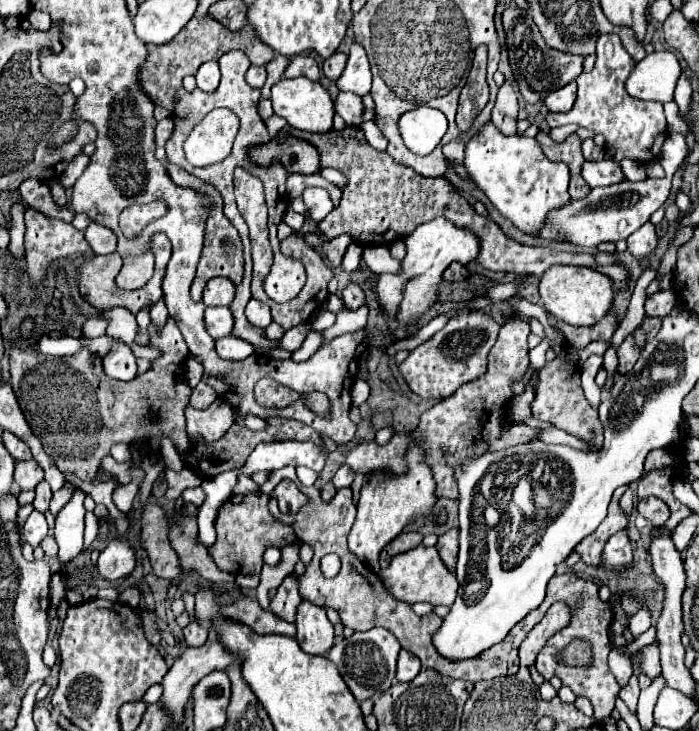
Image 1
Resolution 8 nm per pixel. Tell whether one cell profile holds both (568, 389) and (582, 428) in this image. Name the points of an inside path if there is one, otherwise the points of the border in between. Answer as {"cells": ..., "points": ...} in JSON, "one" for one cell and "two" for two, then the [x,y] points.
{"cells":"one","points":[[568,411]]}

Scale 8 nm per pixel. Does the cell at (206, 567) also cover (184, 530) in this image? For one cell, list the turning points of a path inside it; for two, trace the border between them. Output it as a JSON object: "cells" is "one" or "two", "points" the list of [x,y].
{"cells":"one","points":[[188,550]]}

